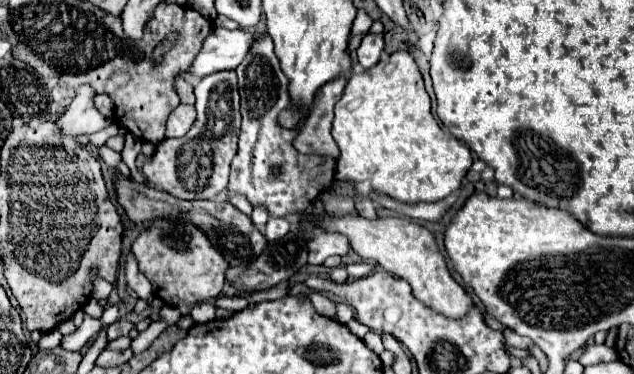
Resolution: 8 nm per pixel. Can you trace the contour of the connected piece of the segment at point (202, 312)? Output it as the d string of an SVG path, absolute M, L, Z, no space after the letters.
M202 303L202 305L194 305L190 315L194 319L194 323L208 323L208 321L214 321L214 305L212 303Z

